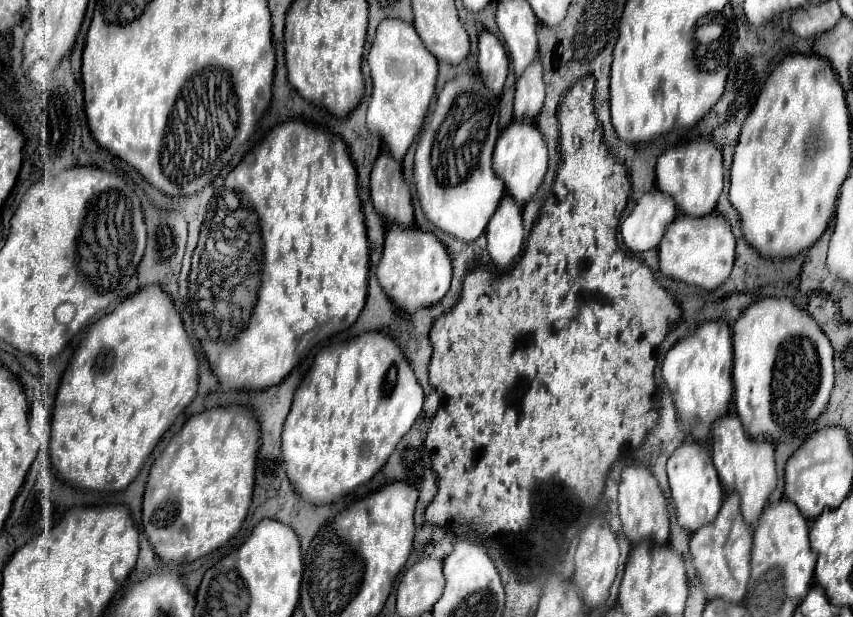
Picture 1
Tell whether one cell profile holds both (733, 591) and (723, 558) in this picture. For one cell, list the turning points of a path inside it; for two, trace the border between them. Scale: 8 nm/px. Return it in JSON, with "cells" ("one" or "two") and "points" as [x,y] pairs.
{"cells":"one","points":[[724,576]]}

